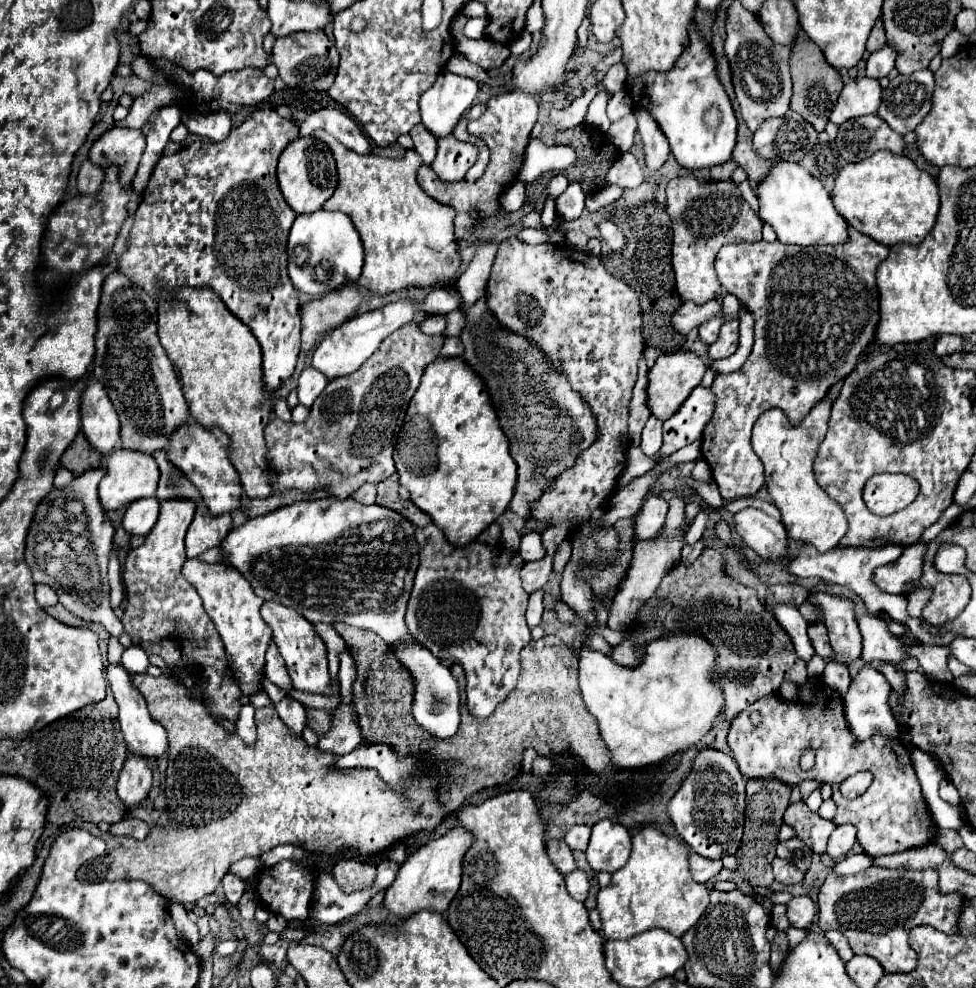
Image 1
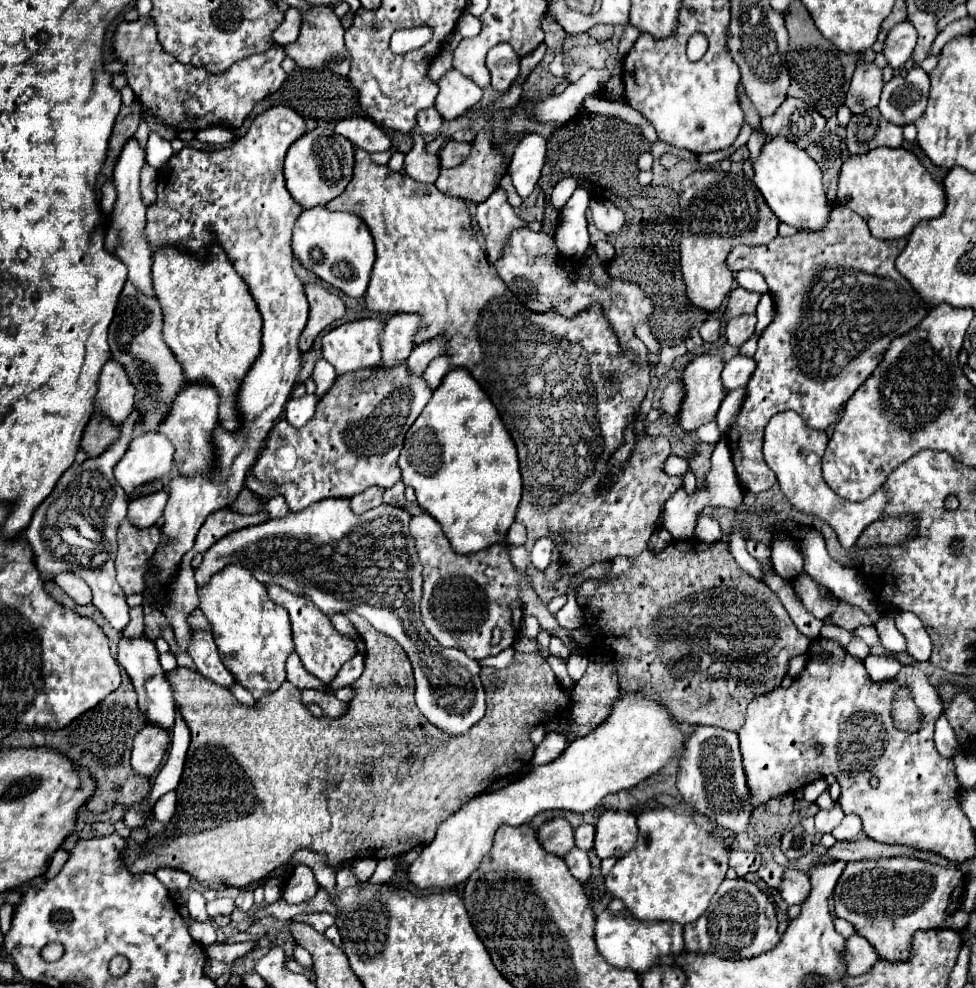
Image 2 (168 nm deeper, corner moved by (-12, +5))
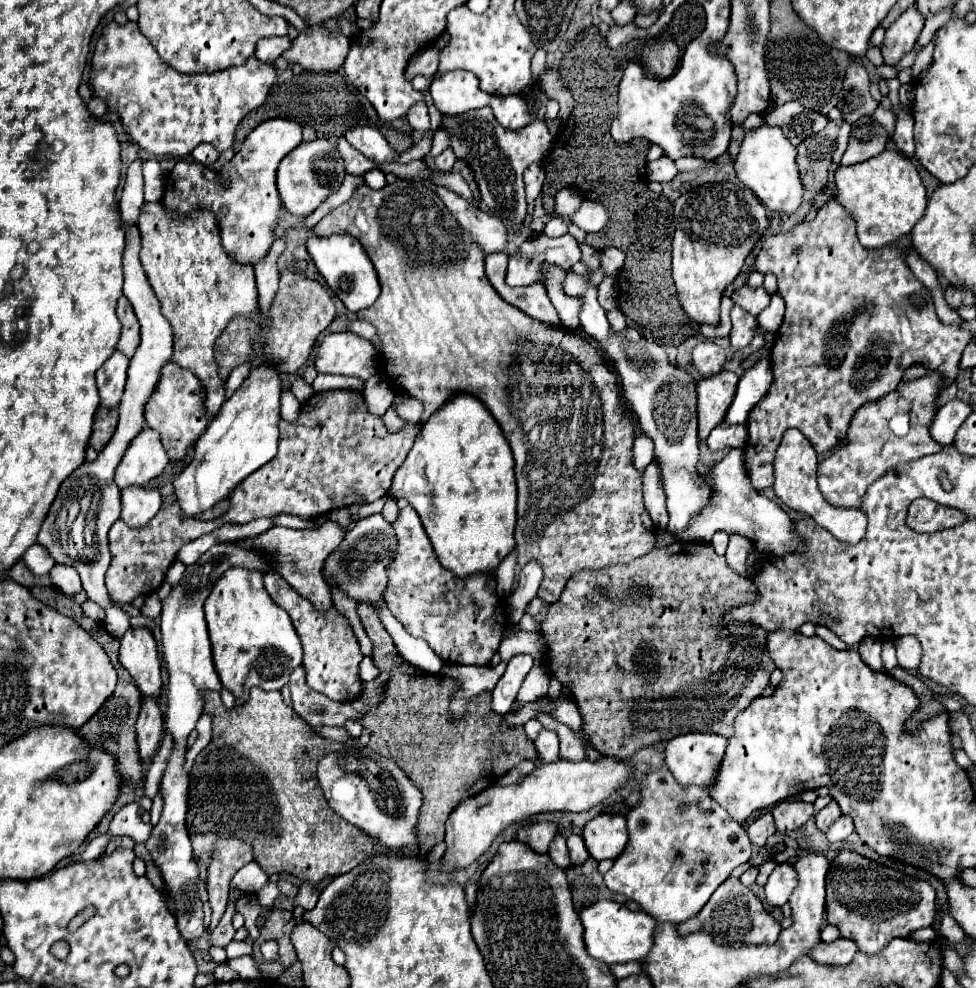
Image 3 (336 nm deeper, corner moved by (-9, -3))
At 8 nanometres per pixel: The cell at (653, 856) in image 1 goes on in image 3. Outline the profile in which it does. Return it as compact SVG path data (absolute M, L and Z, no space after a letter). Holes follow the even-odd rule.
M667 768L649 772L641 782L641 800L627 814L629 842L625 850L615 858L613 868L605 874L605 884L609 890L625 894L629 900L641 904L641 908L653 916L657 922L681 924L695 916L711 898L711 894L729 878L731 870L749 862L751 842L747 838L745 826L737 822L725 808L721 808L703 788L699 786L681 786ZM693 846L693 858L683 862L677 860L677 848Z

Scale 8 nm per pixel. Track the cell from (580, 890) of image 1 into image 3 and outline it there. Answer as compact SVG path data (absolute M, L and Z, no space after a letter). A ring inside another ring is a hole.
M557 834L555 838L553 838L553 842L549 844L549 858L557 864L557 866L561 866L563 870L567 870L569 866L571 866L571 860L569 860L569 850L567 850L567 844L565 844L565 838L561 836L561 834Z

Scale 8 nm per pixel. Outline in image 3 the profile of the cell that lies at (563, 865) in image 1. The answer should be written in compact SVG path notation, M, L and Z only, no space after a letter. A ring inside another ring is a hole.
M535 822L535 824L521 826L517 830L515 838L519 842L529 844L539 854L547 854L549 844L551 844L551 840L553 840L555 834L557 834L557 826L553 822Z

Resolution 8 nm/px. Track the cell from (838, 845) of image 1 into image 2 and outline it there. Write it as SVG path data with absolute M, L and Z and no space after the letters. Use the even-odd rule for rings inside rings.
M850 814L850 816L846 816L844 820L842 820L842 824L832 832L832 836L836 838L836 840L856 840L858 838L858 834L862 832L862 820L858 818L858 816L854 816L854 814Z

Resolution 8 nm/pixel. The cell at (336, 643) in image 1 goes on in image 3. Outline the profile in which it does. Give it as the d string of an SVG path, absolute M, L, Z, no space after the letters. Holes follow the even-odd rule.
M363 658L363 662L361 662L361 680L363 682L371 682L371 680L375 680L377 676L379 676L379 670L377 670L377 666L373 664L373 660L371 658Z

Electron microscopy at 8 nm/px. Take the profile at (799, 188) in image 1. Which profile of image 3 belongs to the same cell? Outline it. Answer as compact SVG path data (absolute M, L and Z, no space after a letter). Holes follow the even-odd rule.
M761 124L755 130L745 132L741 142L741 150L733 162L735 176L771 210L783 210L785 214L793 214L803 200L803 186L799 180L799 170L795 164L797 150L783 136L783 130L777 126Z

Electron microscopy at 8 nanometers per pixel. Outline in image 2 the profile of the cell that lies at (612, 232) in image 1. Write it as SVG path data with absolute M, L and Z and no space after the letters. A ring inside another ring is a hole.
M594 198L590 200L590 210L592 210L592 220L596 228L604 234L618 234L626 226L626 216L620 208L610 204L608 200Z

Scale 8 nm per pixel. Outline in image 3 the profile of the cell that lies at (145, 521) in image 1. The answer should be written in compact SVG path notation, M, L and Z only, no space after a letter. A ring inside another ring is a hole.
M129 486L121 490L121 520L131 528L143 528L161 508L163 500L157 488Z

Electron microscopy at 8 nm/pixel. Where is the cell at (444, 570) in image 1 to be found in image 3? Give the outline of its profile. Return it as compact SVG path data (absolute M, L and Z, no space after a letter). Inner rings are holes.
M411 506L399 510L393 530L397 536L397 552L387 568L389 582L385 588L385 602L393 616L397 616L409 634L425 638L447 664L489 664L499 650L505 626L509 626L505 602L495 592L495 576L471 574L459 578L451 570L445 570L423 532L419 514Z

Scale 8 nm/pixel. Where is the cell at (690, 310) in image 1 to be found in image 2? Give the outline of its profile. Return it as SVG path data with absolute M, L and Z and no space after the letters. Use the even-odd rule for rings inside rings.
M734 288L730 292L730 306L722 312L722 318L720 320L732 320L736 316L742 316L742 314L754 314L756 310L756 304L760 300L760 294L756 292L748 292L744 288Z

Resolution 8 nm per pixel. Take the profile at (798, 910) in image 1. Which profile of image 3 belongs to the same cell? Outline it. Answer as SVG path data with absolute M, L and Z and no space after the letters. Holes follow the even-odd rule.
M787 862L777 864L765 884L767 902L773 906L783 906L789 900L795 886L797 886L797 872L793 872L793 866Z

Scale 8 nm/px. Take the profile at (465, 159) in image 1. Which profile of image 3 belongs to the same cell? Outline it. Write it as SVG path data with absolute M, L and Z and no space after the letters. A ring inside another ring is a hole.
M447 148L447 150L443 150L443 152L435 158L435 168L437 168L439 172L451 172L455 160L457 160L457 158L453 156L453 150Z

